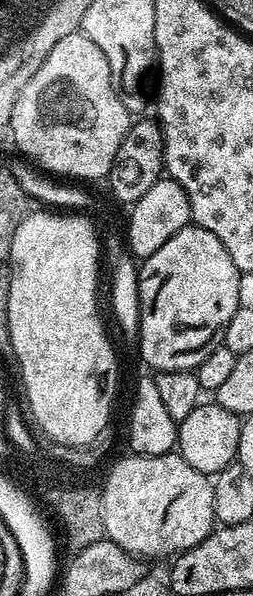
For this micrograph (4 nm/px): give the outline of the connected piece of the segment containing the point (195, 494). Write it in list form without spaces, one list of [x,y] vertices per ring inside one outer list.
[[[177,451],[165,452],[159,456],[140,456],[137,454],[125,454],[110,468],[110,473],[106,476],[106,481],[100,485],[100,517],[102,516],[102,528],[105,539],[111,540],[119,544],[130,555],[139,558],[145,556],[167,556],[173,557],[180,552],[187,552],[192,546],[196,546],[200,542],[204,542],[204,538],[208,538],[208,534],[214,531],[216,521],[214,519],[214,486],[211,477],[205,476],[200,470],[192,470],[192,466],[188,466],[188,462],[184,462],[184,458],[178,455]]]

